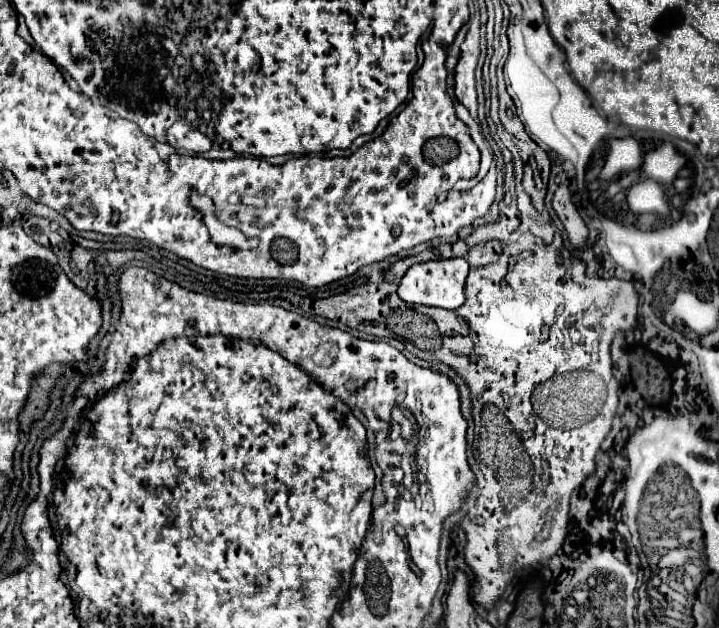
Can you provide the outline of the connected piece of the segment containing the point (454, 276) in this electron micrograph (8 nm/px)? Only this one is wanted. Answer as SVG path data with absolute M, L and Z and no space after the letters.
M450 258L450 260L430 260L422 264L414 264L400 280L398 284L398 296L412 304L424 304L424 306L438 306L446 310L456 310L464 304L464 284L468 276L468 262L464 258Z

